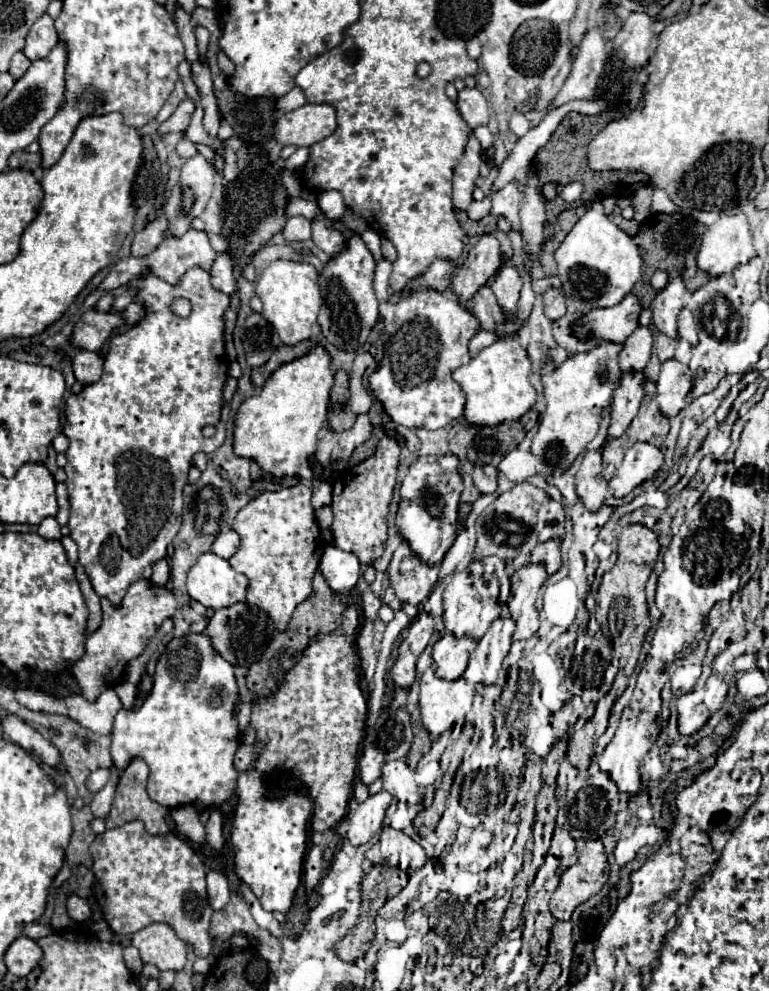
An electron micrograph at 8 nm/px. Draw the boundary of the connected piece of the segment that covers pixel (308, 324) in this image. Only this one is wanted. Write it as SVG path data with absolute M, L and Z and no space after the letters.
M276 260L272 262L256 282L256 296L264 304L264 318L274 326L280 340L288 346L294 346L302 340L316 340L320 336L320 326L316 322L318 310L322 306L318 272L308 262Z

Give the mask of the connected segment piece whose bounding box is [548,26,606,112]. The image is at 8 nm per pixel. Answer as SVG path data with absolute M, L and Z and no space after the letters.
M594 26L584 34L584 38L578 46L578 54L574 58L572 72L566 80L566 86L562 86L558 96L550 102L550 106L548 106L550 112L556 110L558 106L570 102L572 98L592 100L594 90L604 72L604 62L606 62L606 44L604 44L600 28Z

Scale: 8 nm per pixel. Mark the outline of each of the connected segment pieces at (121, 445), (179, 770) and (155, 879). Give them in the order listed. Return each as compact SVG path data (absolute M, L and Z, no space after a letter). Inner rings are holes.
M194 266L190 268L184 278L172 286L168 284L166 280L158 278L158 276L152 276L152 274L144 274L144 276L138 276L130 282L132 288L136 288L136 296L134 296L134 302L142 304L144 310L146 310L146 316L136 324L132 326L128 332L124 334L118 334L110 340L110 348L108 348L108 358L104 358L104 372L102 372L102 378L96 382L96 384L88 384L84 386L84 390L80 394L72 394L66 398L66 408L64 408L64 414L66 414L66 422L68 426L62 428L62 432L70 438L70 448L66 450L66 458L68 458L68 464L64 466L64 472L66 472L66 486L68 486L68 494L70 494L70 520L68 520L68 528L70 528L70 538L78 544L78 562L84 566L94 590L98 596L104 596L108 598L110 602L118 604L128 586L136 580L142 580L142 578L150 578L152 576L152 568L158 560L166 558L166 548L168 544L174 540L176 532L180 530L180 514L182 514L182 488L184 484L188 482L188 470L190 470L190 460L196 452L214 452L222 446L224 442L224 422L222 422L222 416L220 416L220 408L224 404L224 398L222 398L222 388L226 384L226 376L228 376L228 362L226 360L226 352L224 352L224 310L228 308L230 304L230 296L212 288L210 284L210 272L200 268L200 266ZM176 298L186 298L190 300L192 304L192 312L188 318L180 318L176 316L174 312L170 312L170 304L172 300ZM206 426L212 426L216 432L212 436L204 436L202 430Z
M188 634L174 638L158 660L154 683L150 696L140 708L122 708L116 714L112 728L112 762L116 768L126 768L132 758L140 756L150 768L148 794L152 800L166 808L176 808L184 804L200 802L204 808L226 802L236 794L236 780L240 772L234 768L234 754L240 746L238 742L238 686L234 678L234 668L216 654L206 634Z
M132 820L124 826L98 834L90 846L90 854L94 860L92 872L98 882L94 894L114 934L122 934L122 936L134 934L154 922L166 922L168 926L172 926L172 930L180 940L188 942L194 948L196 956L204 958L210 954L212 938L208 934L208 928L214 910L210 908L206 896L206 866L184 838L180 838L174 832L168 832L164 836L148 834L140 820Z

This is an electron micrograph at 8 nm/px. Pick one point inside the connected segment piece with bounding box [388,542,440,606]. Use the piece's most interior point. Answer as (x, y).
(411, 579)

